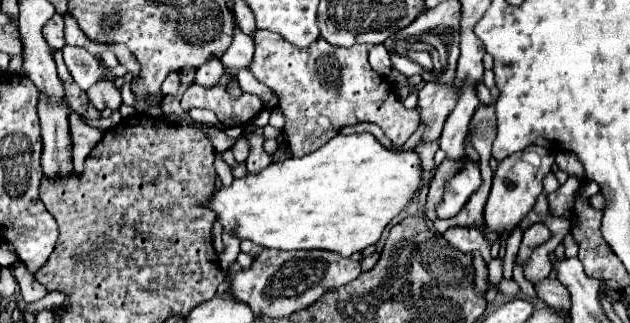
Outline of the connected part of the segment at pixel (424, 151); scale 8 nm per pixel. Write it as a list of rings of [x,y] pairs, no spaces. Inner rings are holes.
[[[429,142],[429,144],[417,144],[415,152],[421,156],[421,166],[425,168],[425,176],[431,176],[431,170],[433,170],[433,156],[435,152],[439,150],[439,144],[437,142]]]

